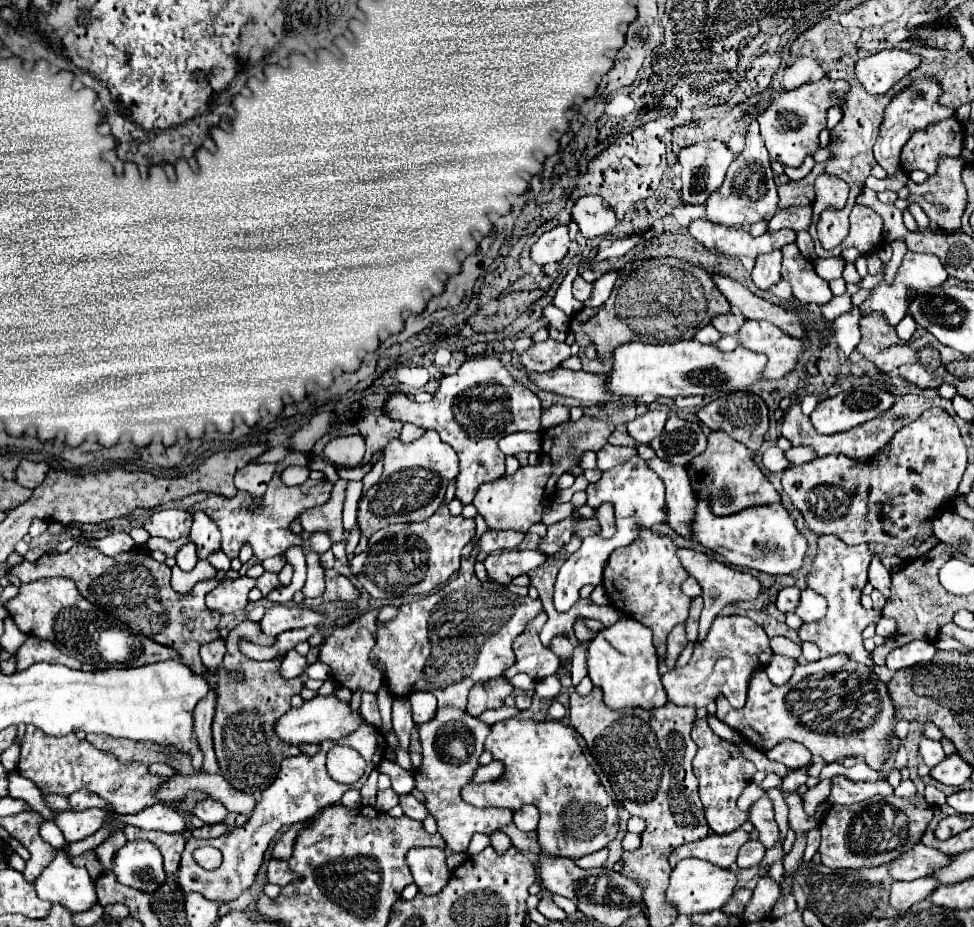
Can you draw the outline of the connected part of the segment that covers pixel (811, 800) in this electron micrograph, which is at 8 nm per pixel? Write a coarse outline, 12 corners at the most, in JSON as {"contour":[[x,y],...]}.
{"contour":[[825,778],[803,796],[805,814],[829,798],[831,780]]}

